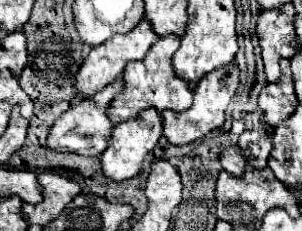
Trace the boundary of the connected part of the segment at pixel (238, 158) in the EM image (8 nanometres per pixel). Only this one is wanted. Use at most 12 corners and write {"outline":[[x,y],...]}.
{"outline":[[228,147],[220,155],[226,173],[242,177],[242,151]]}

